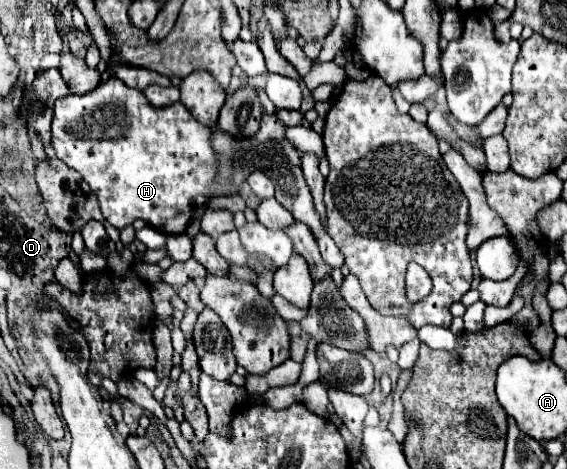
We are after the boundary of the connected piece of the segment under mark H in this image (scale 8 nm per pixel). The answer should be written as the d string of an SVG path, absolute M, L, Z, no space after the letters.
M114 76L100 82L88 94L68 94L56 102L50 144L56 158L80 172L90 184L104 218L118 230L140 218L164 234L182 234L194 216L196 196L212 196L228 190L228 186L214 182L218 160L210 146L210 128L198 122L182 102L156 108L140 90L128 88Z

